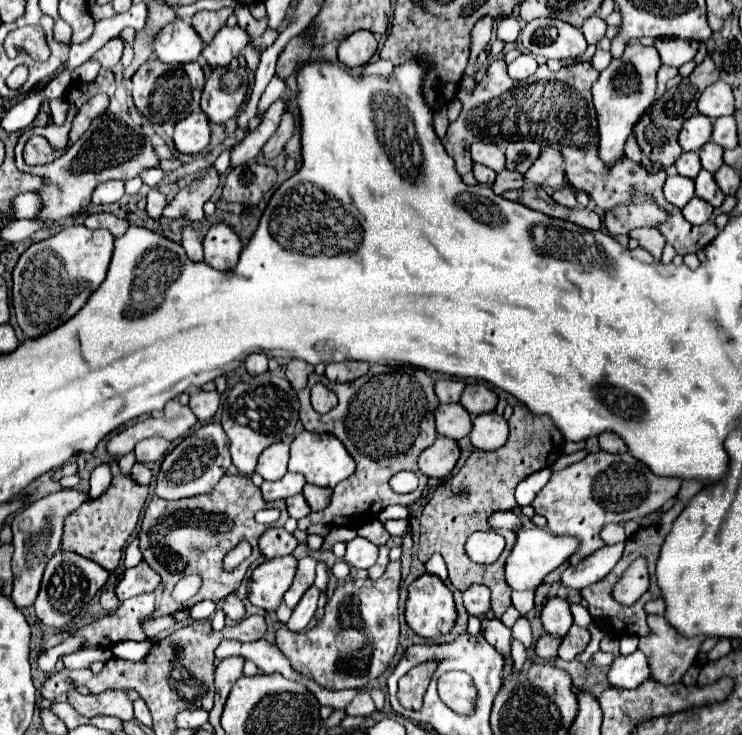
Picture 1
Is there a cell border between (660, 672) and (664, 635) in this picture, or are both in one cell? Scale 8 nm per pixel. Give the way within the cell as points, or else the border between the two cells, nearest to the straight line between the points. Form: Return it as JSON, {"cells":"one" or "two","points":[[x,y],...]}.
{"cells":"one","points":[[658,654]]}

